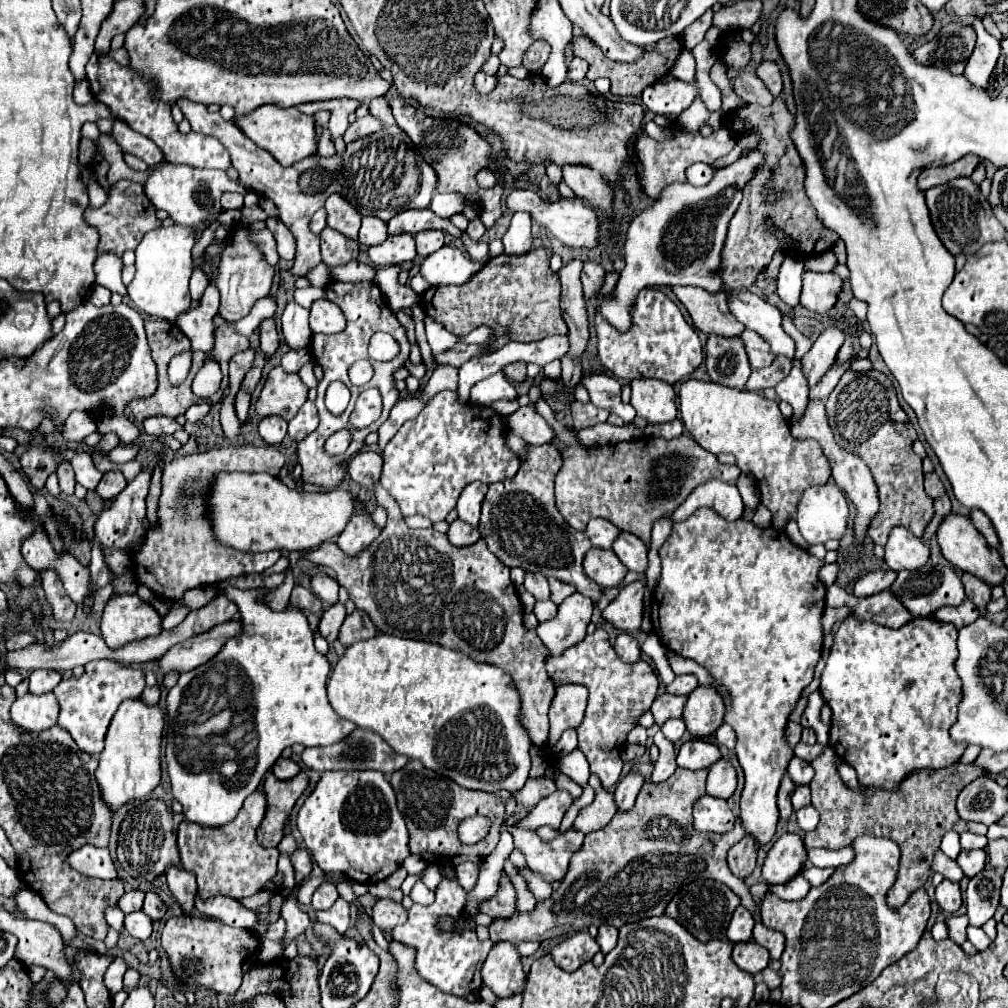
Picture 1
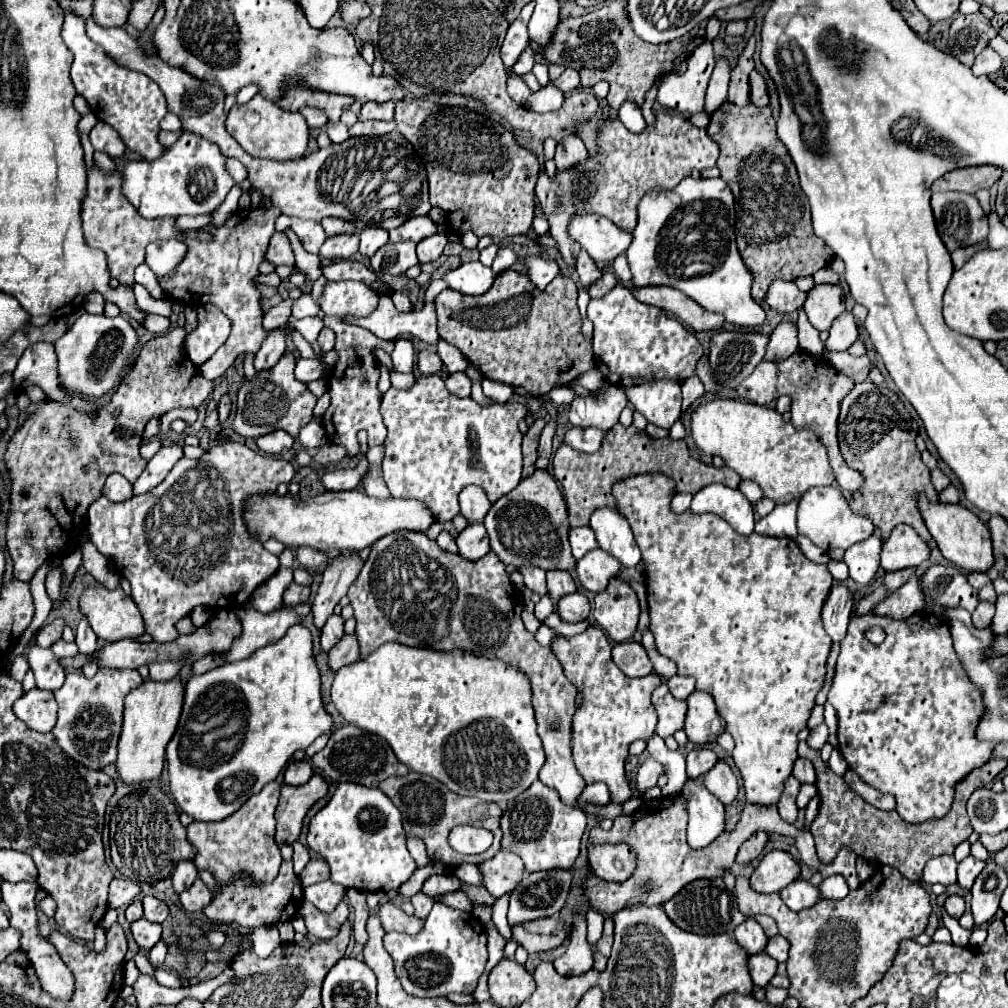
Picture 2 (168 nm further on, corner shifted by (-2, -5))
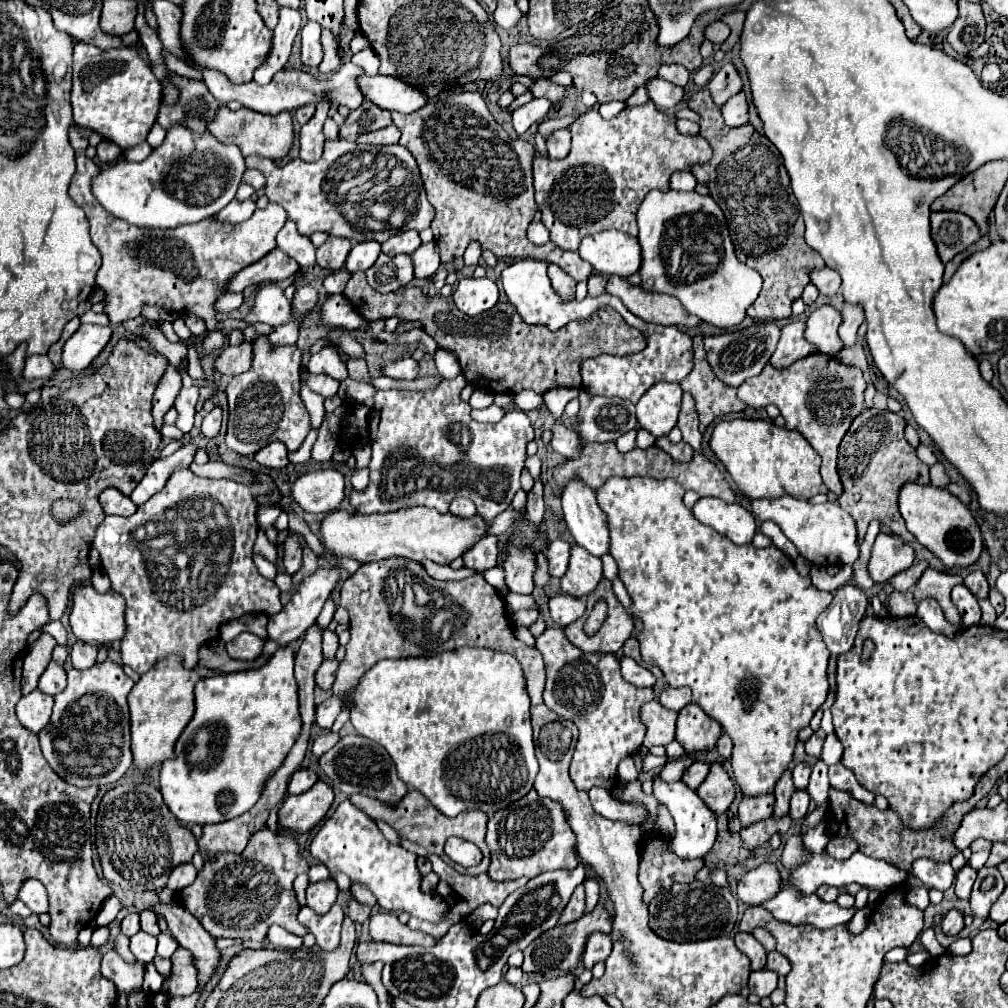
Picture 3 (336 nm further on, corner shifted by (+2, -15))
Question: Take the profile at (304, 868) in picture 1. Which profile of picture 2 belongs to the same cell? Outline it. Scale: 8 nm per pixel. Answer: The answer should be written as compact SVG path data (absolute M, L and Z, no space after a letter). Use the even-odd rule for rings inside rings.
M310 860L300 874L300 882L302 886L310 886L320 880L328 880L328 864L324 860Z

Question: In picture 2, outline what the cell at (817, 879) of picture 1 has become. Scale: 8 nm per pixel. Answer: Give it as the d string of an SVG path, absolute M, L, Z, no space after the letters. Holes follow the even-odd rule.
M830 876L830 878L824 878L824 882L820 884L820 892L824 894L824 898L840 900L850 890L848 890L848 884L846 884L846 880L842 876Z

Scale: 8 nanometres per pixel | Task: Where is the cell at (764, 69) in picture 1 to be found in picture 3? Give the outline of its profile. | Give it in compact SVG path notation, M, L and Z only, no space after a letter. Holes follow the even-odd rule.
M738 92L722 106L722 116L728 126L742 126L748 122L748 100L744 92Z

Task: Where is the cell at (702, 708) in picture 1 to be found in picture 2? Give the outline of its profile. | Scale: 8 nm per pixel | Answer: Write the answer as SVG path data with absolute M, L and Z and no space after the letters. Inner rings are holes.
M692 692L686 700L688 712L686 712L686 724L684 732L690 742L704 746L708 742L714 742L724 730L720 730L722 718L716 712L714 698L708 692Z

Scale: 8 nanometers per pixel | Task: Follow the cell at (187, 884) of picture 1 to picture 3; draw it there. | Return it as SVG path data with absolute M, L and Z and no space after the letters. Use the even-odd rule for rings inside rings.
M192 862L182 864L180 868L174 868L174 870L172 870L166 888L170 888L172 892L180 892L182 888L190 886L190 884L196 880L196 874L198 874L198 872L196 872L196 868L192 866Z

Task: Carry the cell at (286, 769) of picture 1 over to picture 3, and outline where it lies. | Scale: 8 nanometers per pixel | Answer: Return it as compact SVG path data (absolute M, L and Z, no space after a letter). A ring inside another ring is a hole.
M296 770L288 782L288 794L302 794L316 784L318 776L312 770Z

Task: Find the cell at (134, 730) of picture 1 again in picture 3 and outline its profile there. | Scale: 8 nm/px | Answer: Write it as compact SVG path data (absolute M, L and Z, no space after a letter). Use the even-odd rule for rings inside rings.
M166 656L148 670L128 694L130 706L130 736L132 736L132 758L134 768L148 772L152 766L172 758L174 744L192 718L194 712L194 684L200 676L192 670L184 670L178 656Z

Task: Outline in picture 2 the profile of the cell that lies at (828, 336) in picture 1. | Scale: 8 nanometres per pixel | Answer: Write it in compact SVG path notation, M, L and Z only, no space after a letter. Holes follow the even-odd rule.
M846 310L834 320L830 328L830 336L826 340L826 348L828 350L848 350L848 346L856 342L856 338L858 338L858 324L852 312Z

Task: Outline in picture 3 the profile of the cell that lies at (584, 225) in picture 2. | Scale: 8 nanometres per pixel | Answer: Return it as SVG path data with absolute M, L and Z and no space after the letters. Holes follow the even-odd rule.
M616 230L584 236L578 254L600 276L628 276L640 268L638 240Z

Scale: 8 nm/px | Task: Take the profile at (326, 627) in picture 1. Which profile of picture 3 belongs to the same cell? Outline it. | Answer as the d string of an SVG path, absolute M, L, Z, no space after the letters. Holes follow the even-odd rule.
M324 630L324 636L322 636L322 650L324 650L324 658L334 658L336 650L338 650L338 636L336 632L332 630Z

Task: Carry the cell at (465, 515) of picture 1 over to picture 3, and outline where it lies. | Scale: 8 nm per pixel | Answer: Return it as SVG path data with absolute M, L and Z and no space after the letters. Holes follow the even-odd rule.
M456 498L452 504L450 504L450 512L456 514L456 516L462 516L466 520L474 518L476 516L476 506L472 504L472 500L468 498Z

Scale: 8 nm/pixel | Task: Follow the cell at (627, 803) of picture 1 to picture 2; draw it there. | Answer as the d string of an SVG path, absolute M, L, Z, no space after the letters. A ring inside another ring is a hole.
M648 756L642 762L642 766L638 768L638 774L636 774L636 792L638 792L638 796L642 796L648 788L656 786L656 782L662 774L666 774L666 768L660 762L656 762L652 756Z

